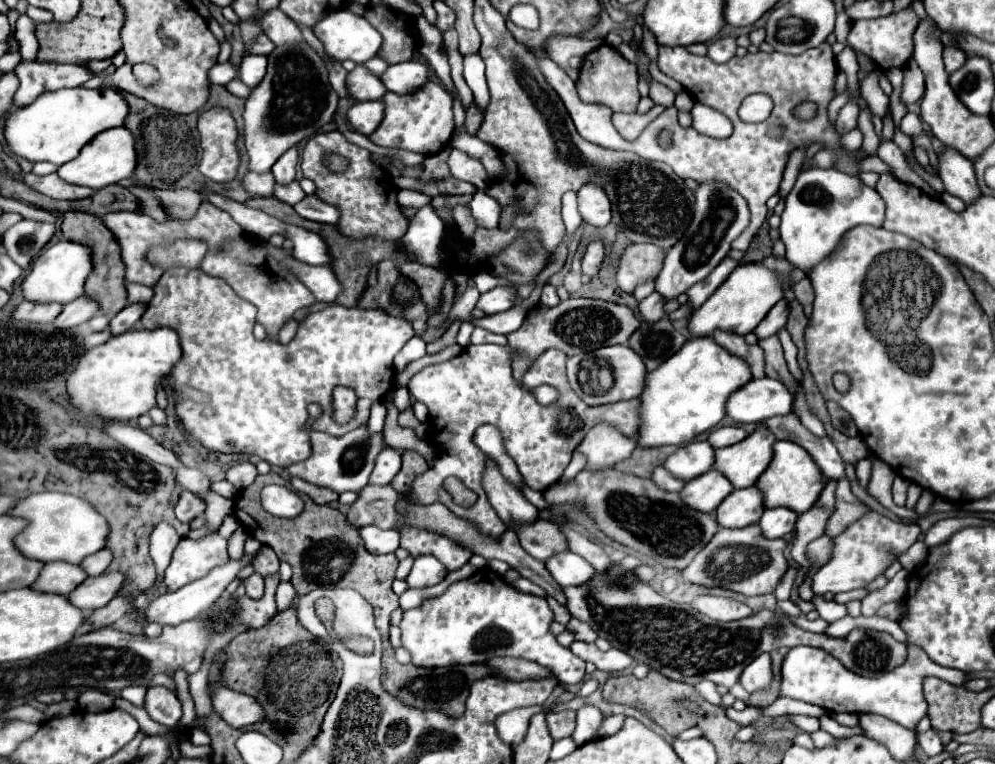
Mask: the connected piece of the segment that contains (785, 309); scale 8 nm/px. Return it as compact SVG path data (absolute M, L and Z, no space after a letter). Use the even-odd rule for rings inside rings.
M781 300L781 302L777 302L777 304L771 308L771 312L769 312L769 314L763 318L763 322L755 328L757 338L767 338L767 336L777 334L781 328L785 328L787 318L789 318L789 300Z

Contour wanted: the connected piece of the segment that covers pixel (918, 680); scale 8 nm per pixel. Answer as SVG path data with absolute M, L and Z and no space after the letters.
M795 646L791 648L781 664L781 690L779 696L803 700L809 704L817 704L825 708L827 712L871 712L885 716L903 728L915 730L919 720L927 714L927 702L923 698L923 680L926 677L937 677L942 680L961 686L967 682L967 674L955 672L955 668L943 668L935 664L921 648L909 646L909 658L897 666L893 672L887 672L879 678L863 678L859 674L853 674L847 670L839 660L835 660L831 654L823 652L821 648L811 646Z

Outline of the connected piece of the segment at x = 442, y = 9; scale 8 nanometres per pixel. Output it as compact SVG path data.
M437 4L437 14L439 14L439 20L441 20L441 26L437 26L441 32L445 30L451 30L455 26L455 12L451 8L447 8L447 4Z

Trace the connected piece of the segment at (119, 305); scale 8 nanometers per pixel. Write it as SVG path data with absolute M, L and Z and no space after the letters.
M65 212L63 216L63 238L79 240L83 244L91 244L95 248L95 272L91 274L91 280L87 280L85 294L93 296L101 304L101 312L109 318L115 316L115 312L123 310L127 306L127 288L125 288L125 264L121 260L121 246L113 232L103 224L99 216L87 214L87 212Z

